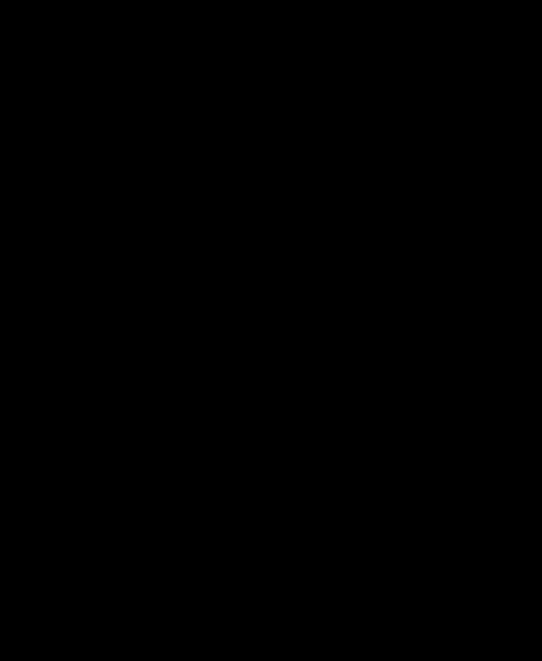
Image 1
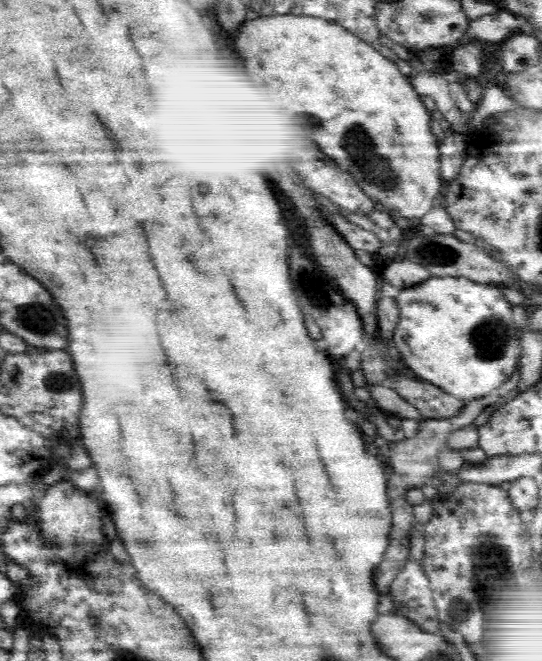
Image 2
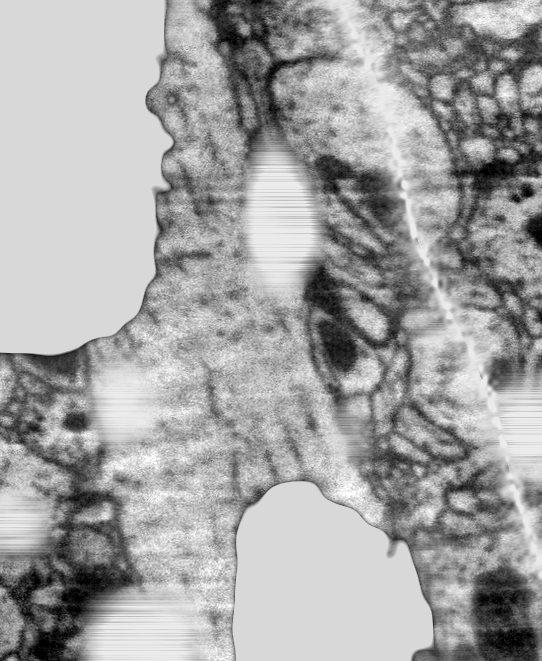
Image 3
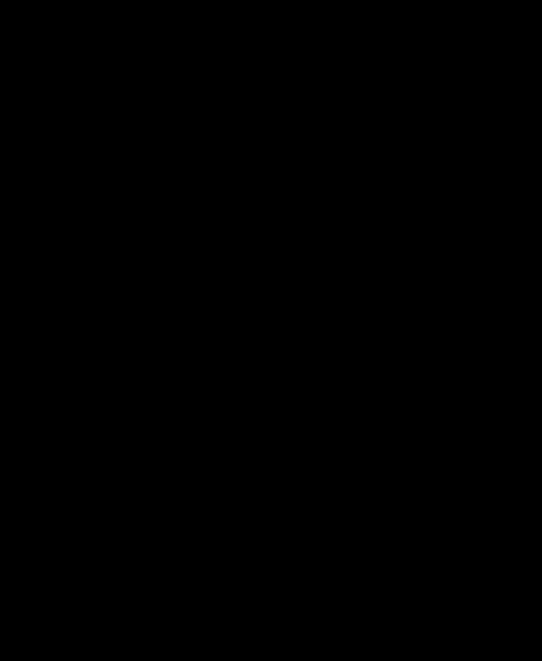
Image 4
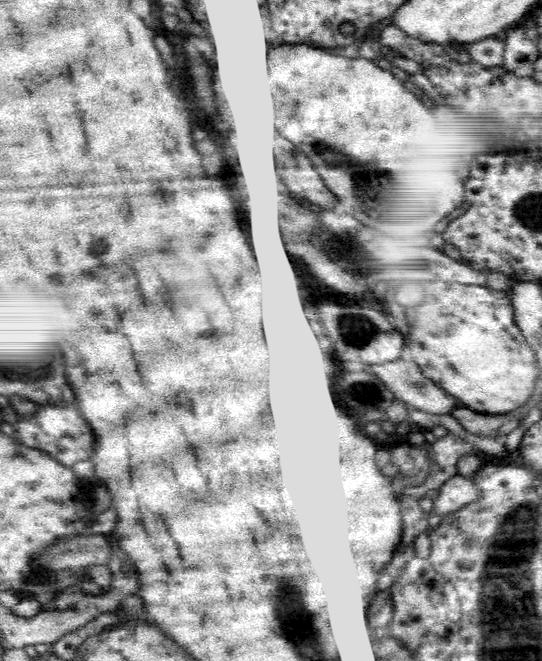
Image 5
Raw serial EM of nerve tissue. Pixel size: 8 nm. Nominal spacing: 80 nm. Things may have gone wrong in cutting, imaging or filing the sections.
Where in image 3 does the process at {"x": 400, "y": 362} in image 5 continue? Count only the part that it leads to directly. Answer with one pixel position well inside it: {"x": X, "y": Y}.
{"x": 443, "y": 444}

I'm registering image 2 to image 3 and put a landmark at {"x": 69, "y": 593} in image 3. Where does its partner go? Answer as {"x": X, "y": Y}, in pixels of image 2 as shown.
{"x": 59, "y": 558}

